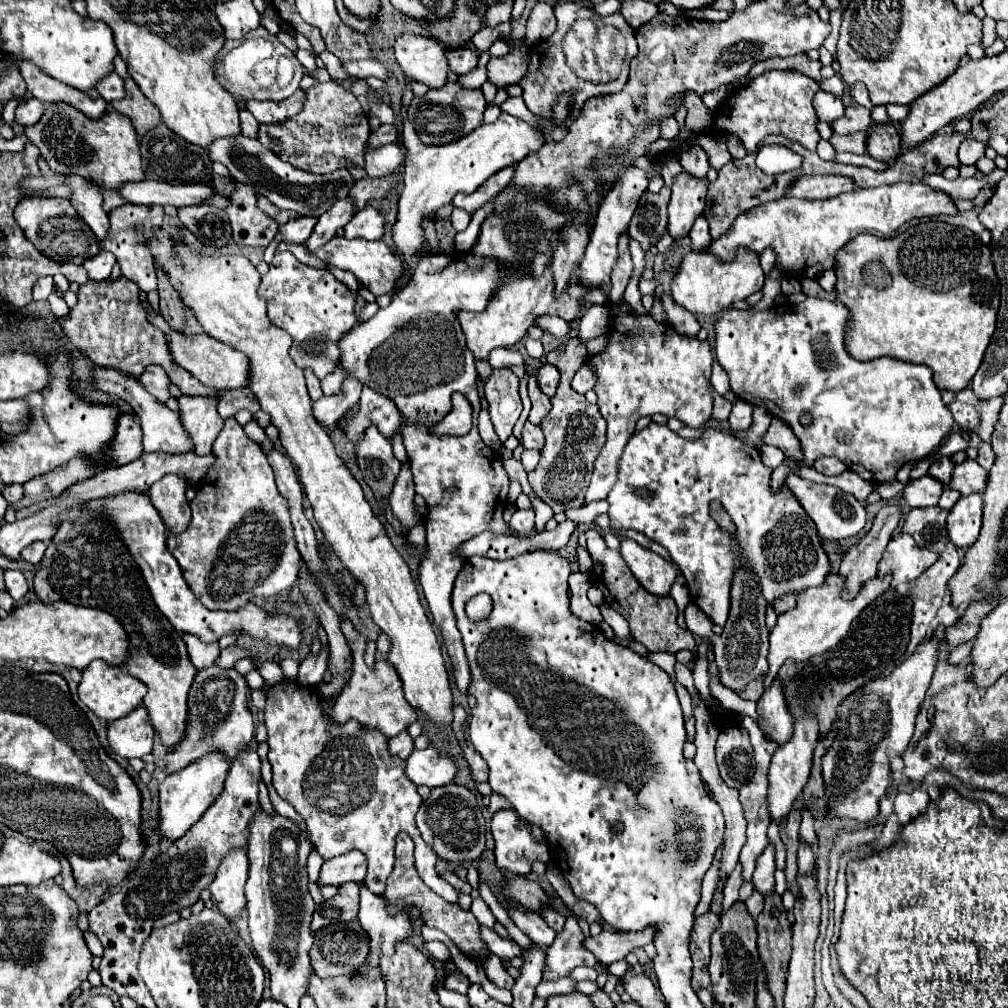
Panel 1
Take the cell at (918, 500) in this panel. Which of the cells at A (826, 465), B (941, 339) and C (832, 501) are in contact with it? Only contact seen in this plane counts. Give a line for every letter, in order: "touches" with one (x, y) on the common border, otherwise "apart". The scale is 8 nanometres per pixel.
A: apart
B: apart
C: apart

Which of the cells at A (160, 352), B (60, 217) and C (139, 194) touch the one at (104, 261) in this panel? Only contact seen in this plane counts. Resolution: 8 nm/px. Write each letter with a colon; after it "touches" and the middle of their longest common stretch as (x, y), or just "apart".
A: touches (98, 280)
B: touches (91, 257)
C: apart

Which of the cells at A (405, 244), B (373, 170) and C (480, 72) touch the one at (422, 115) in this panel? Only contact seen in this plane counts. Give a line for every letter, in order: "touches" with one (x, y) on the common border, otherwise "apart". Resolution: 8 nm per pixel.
A: touches (435, 144)
B: apart
C: touches (464, 86)

